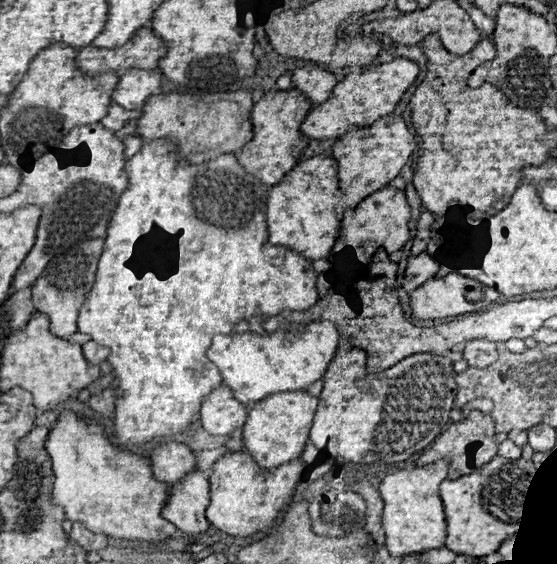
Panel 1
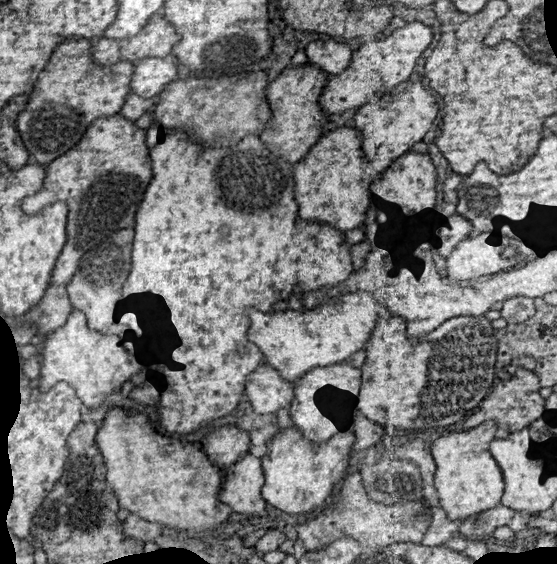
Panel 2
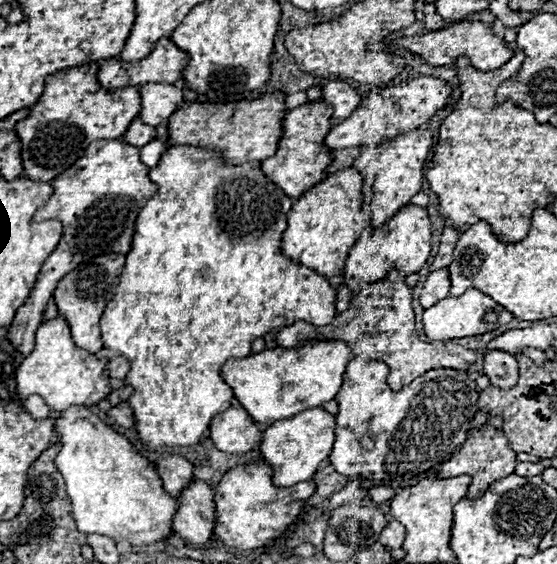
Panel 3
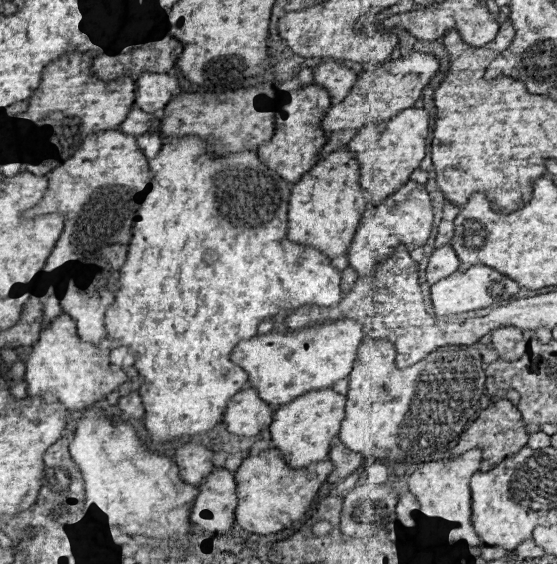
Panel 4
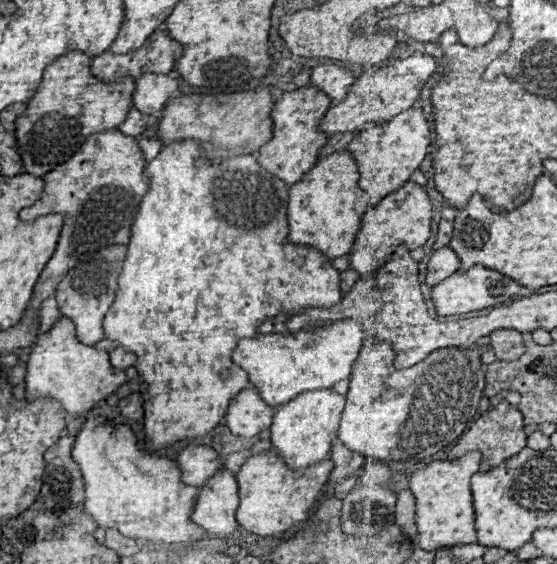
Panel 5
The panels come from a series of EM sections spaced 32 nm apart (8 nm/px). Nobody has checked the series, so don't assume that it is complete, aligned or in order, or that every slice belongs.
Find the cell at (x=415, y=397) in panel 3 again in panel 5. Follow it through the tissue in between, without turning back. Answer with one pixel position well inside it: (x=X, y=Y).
(x=410, y=414)

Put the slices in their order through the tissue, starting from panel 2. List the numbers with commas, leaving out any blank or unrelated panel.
2, 1, 5, 4, 3

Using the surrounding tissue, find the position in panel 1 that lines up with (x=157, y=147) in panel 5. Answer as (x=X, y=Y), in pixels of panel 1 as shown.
(x=139, y=142)

